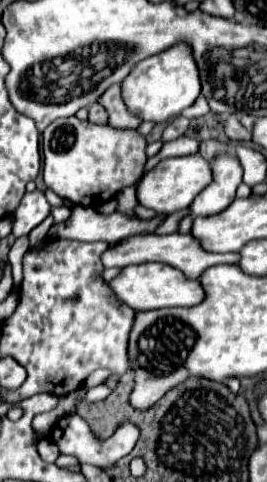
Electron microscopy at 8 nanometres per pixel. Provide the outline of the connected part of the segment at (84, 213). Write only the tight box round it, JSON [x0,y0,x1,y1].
[48,206,162,244]

